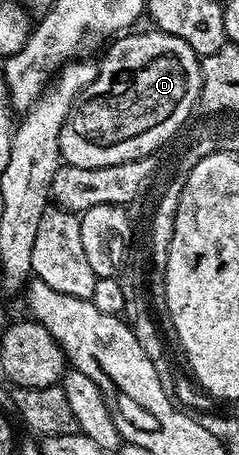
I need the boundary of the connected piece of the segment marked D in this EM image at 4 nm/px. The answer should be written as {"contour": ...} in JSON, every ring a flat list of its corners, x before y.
{"contour":[[129,31,113,39,116,41,109,46,100,64,100,73,77,91,70,114,60,131,60,158,63,163,97,168,130,162,131,158,148,152,148,149,155,148,156,144,164,140,180,124,188,106,198,96,201,57,197,56,194,49,182,42,182,38,174,38,165,32,136,31]]}

